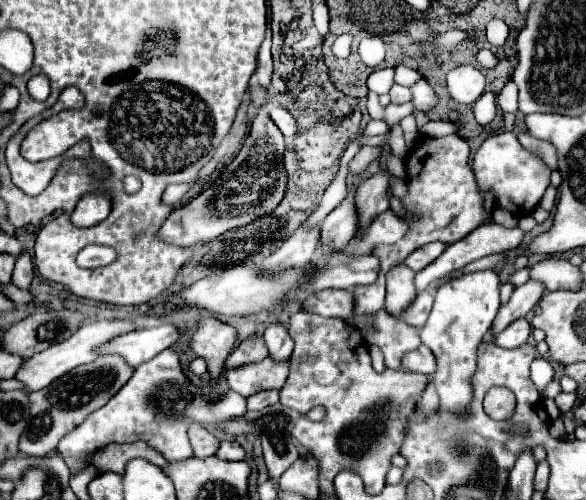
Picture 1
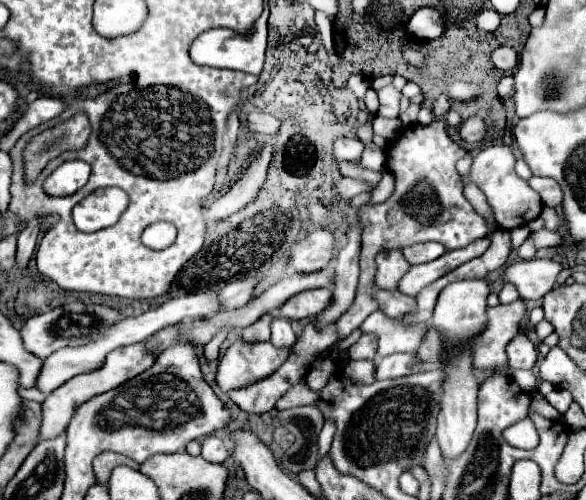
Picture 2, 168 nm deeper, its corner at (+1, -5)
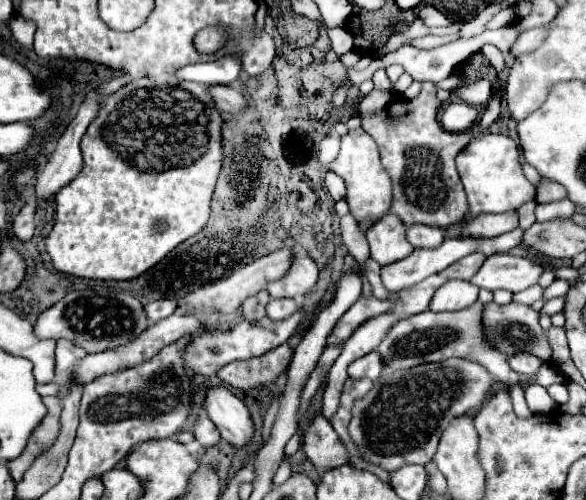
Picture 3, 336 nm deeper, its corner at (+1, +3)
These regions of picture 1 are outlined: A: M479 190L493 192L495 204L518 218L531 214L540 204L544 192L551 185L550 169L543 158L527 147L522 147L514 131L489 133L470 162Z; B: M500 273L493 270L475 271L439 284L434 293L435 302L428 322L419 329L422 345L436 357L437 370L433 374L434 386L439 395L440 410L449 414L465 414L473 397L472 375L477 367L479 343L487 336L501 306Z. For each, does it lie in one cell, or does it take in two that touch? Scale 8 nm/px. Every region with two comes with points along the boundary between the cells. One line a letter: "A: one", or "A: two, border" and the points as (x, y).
A: one
B: one

